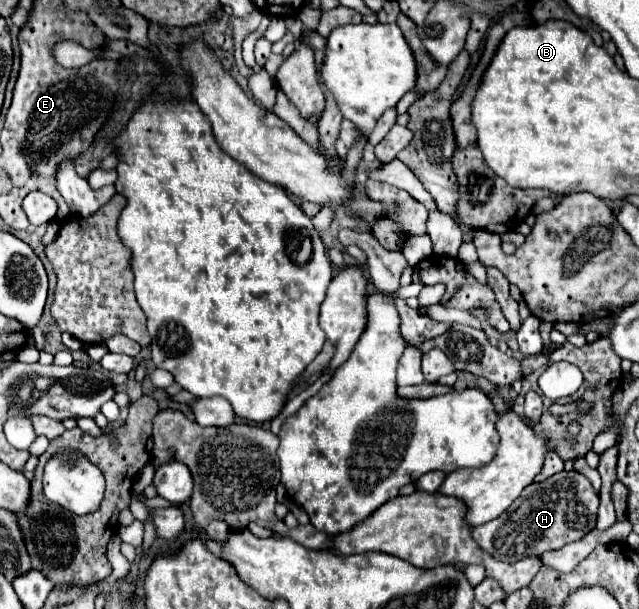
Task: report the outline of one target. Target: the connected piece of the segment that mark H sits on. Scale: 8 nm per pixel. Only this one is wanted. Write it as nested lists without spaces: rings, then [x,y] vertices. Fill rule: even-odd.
[[[562,470],[542,484],[534,482],[526,486],[520,498],[500,518],[472,528],[472,538],[492,558],[500,562],[518,562],[524,556],[540,556],[546,550],[558,550],[594,530],[598,504],[598,494],[580,472]]]

